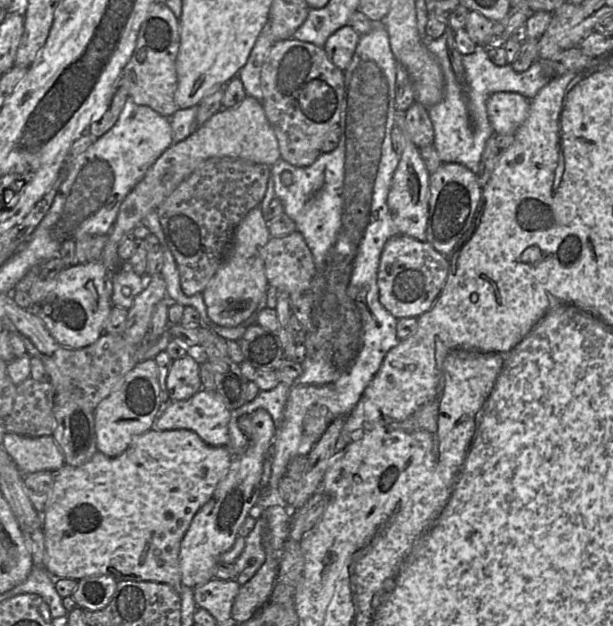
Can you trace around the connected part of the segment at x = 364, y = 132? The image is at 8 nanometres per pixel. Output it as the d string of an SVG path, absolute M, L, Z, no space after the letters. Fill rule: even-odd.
M382 22L375 23L373 29L369 33L361 35L356 50L353 54L352 60L347 69L344 71L344 99L343 109L339 121L341 134L338 146L332 152L321 153L318 159L313 164L307 167L296 167L283 160L282 158L280 158L276 163L271 166L271 174L274 178L275 197L281 200L284 207L283 212L294 220L294 222L296 223L297 231L299 231L303 235L309 249L311 250L315 263L315 275L312 279L309 289L313 293L314 299L312 307L313 329L312 331L306 333L306 339L303 343L306 347L306 358L301 363L303 367L303 373L290 387L289 397L284 411L284 419L279 428L277 428L275 438L272 442L271 474L266 484L266 488L277 488L281 478L286 472L288 463L298 454L298 449L300 447L303 436L303 419L307 411L314 405L322 405L329 410L331 416L334 419L340 416L347 416L356 406L356 404L360 401L366 388L379 371L388 351L398 345L398 343L400 342L396 334L396 325L398 319L394 317L388 310L386 310L380 303L379 288L377 282L378 268L383 247L389 238L398 234L397 228L392 220L387 205L387 196L391 188L393 175L400 160L400 157L393 149L391 140L391 131L395 125L396 111L396 65L397 60L395 59L390 47L388 32ZM284 172L289 172L291 174L290 185L285 185L282 181L282 174Z

